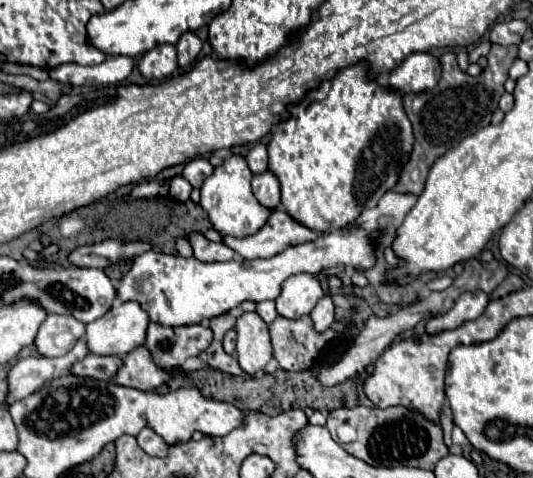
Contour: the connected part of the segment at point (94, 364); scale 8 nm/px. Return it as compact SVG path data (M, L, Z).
M88 353L82 361L74 363L70 373L80 375L80 377L110 381L110 379L114 379L116 371L120 369L120 363L124 363L124 359L116 357L116 355L92 355L92 353Z

